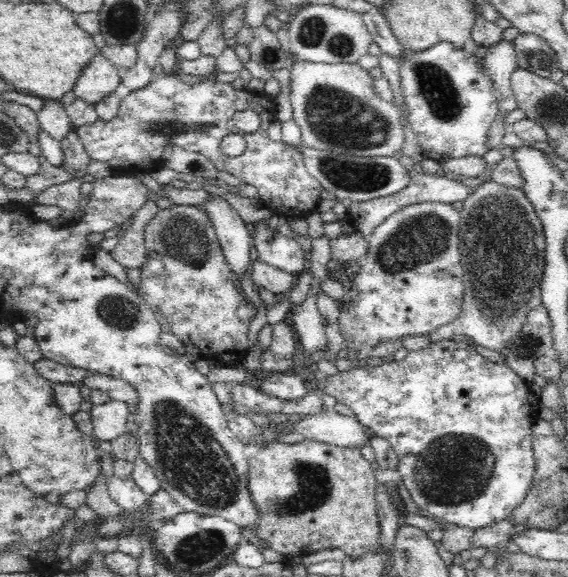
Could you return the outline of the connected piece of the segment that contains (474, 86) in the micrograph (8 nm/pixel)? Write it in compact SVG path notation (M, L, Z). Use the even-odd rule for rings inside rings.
M442 41L432 48L421 51L404 49L399 63L401 91L408 113L410 113L407 121L412 126L412 132L416 135L424 156L437 160L440 166L445 160L454 157L478 156L483 158L484 153L489 151L486 146L488 129L499 112L495 85L491 76L482 69L484 58L478 57L472 46L455 48L450 42Z

